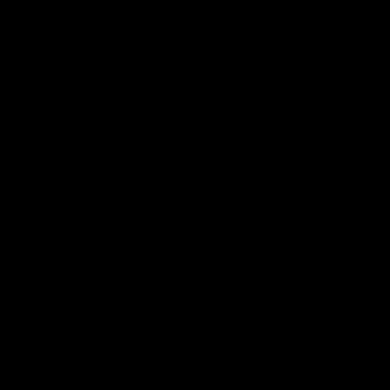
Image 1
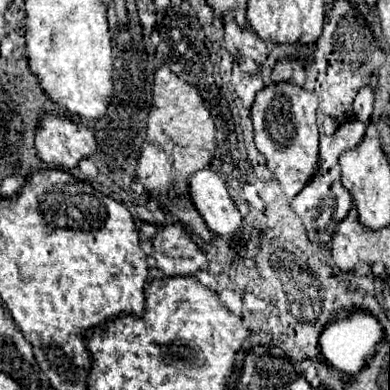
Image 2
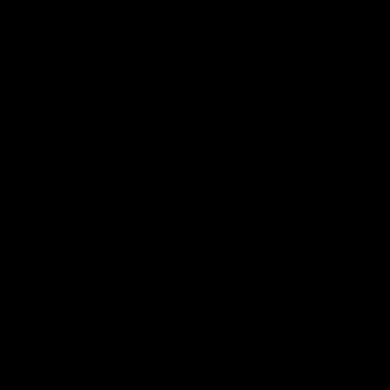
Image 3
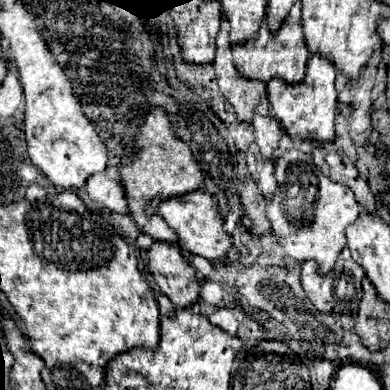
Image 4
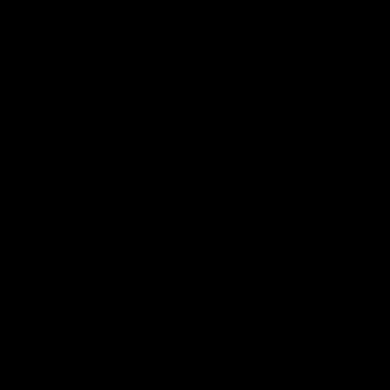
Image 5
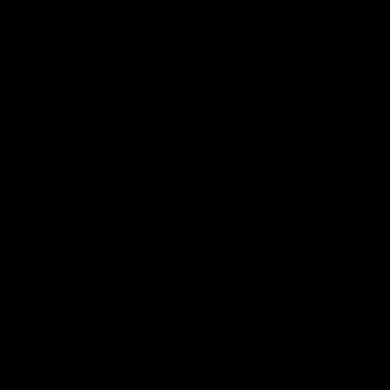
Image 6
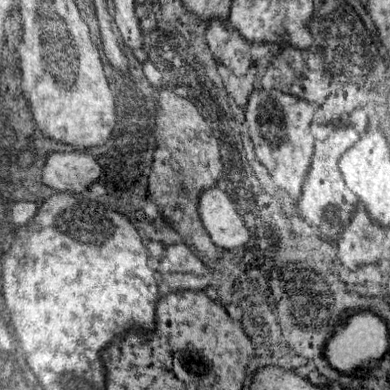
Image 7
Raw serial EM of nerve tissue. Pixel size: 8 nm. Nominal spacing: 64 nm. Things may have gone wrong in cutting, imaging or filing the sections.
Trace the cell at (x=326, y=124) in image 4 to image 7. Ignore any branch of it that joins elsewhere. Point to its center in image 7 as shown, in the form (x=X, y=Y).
(x=279, y=16)

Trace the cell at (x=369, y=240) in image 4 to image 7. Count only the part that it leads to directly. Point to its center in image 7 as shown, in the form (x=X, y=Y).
(x=369, y=171)

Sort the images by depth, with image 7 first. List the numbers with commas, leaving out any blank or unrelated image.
7, 2, 4

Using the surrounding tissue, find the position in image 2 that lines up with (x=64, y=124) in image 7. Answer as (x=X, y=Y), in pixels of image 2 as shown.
(x=65, y=99)

